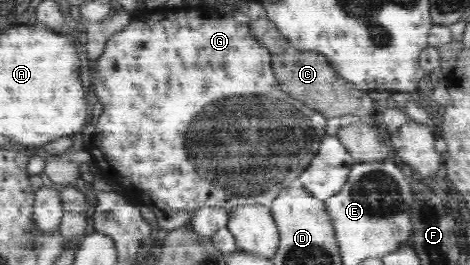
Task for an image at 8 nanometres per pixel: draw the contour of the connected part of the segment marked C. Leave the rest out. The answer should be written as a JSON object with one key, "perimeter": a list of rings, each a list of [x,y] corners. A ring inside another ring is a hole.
{"perimeter":[[[268,17],[251,18],[248,26],[250,26],[254,38],[262,46],[268,48],[272,72],[276,74],[276,80],[282,86],[282,90],[288,92],[291,97],[298,99],[299,102],[306,103],[307,107],[310,105],[316,111],[322,111],[326,119],[350,113],[358,119],[364,119],[366,115],[374,111],[372,109],[374,101],[369,95],[366,95],[367,92],[355,89],[353,84],[338,75],[338,72],[330,66],[328,58],[324,54],[316,51],[298,51],[298,49],[294,49],[290,46],[288,39],[280,34],[280,30]]]}

